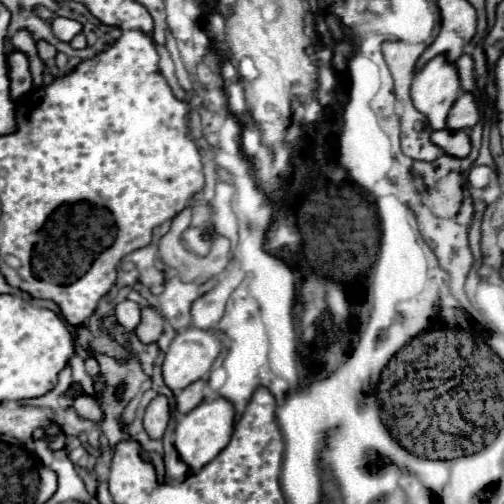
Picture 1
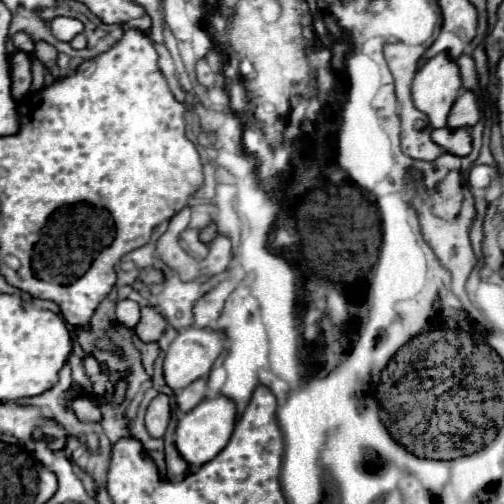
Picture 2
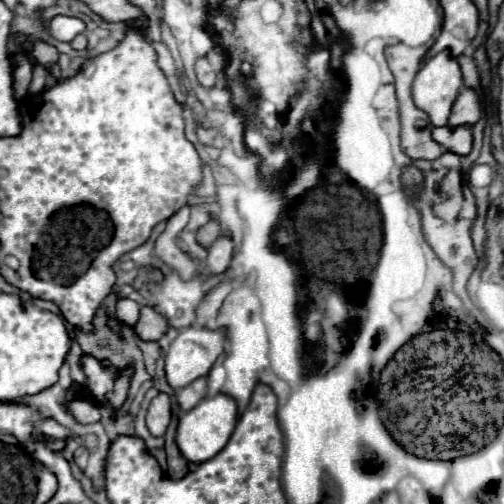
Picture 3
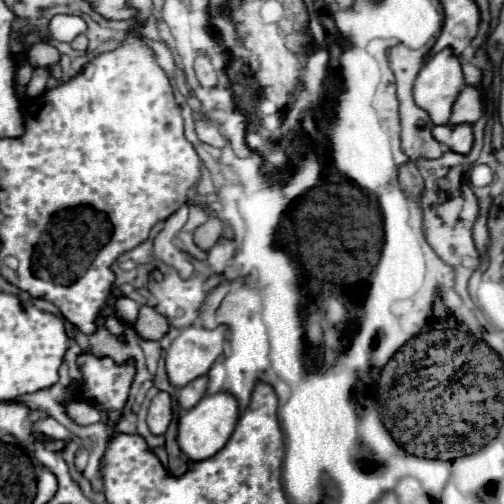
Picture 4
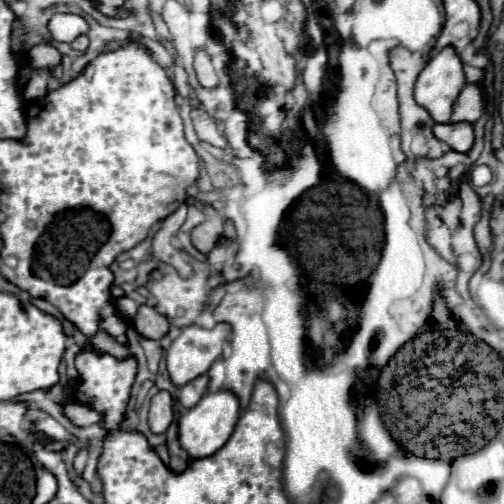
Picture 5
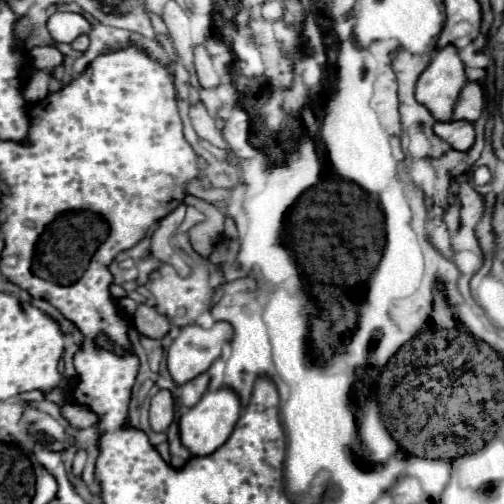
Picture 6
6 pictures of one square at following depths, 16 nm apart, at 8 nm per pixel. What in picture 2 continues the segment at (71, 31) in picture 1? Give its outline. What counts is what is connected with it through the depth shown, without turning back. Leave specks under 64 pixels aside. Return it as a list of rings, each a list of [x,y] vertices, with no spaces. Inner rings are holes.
[[[56,16],[52,22],[50,22],[50,28],[52,28],[52,34],[62,40],[62,42],[70,42],[76,34],[80,34],[84,30],[84,24],[80,20],[74,20],[74,18],[64,18],[64,16]]]

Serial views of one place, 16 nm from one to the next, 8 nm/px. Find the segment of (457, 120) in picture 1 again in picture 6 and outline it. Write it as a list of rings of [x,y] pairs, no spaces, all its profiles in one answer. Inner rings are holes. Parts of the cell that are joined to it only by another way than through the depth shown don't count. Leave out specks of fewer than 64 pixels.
[[[468,82],[458,96],[456,108],[452,112],[452,120],[476,122],[482,114],[482,106],[484,106],[484,98],[480,86],[476,82]]]

